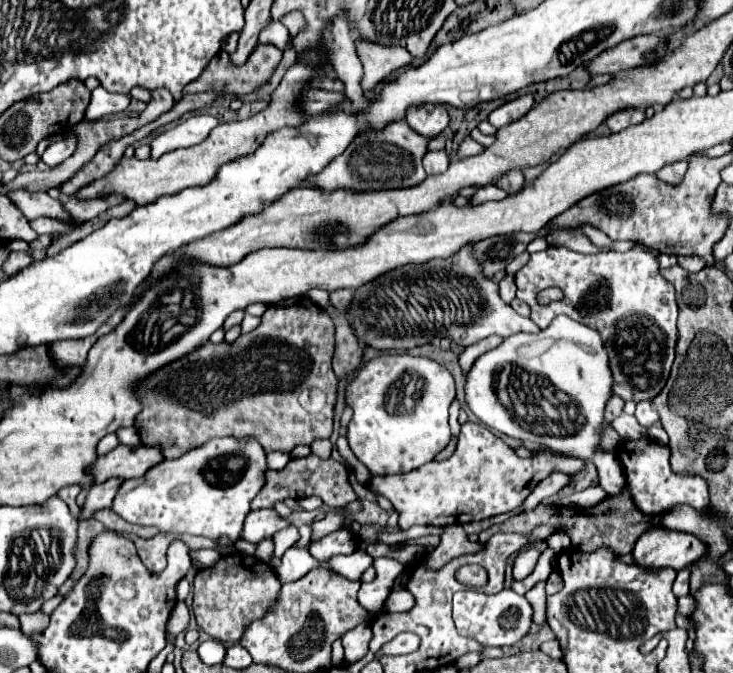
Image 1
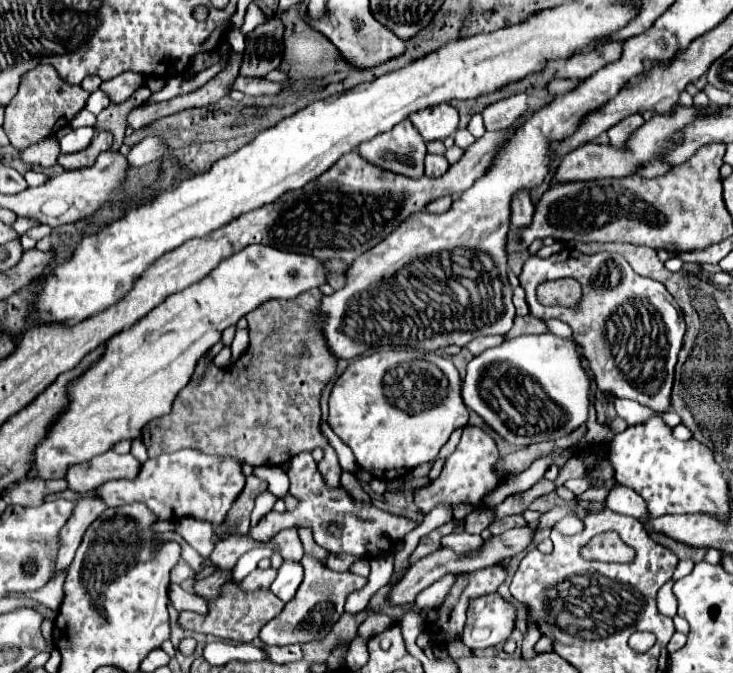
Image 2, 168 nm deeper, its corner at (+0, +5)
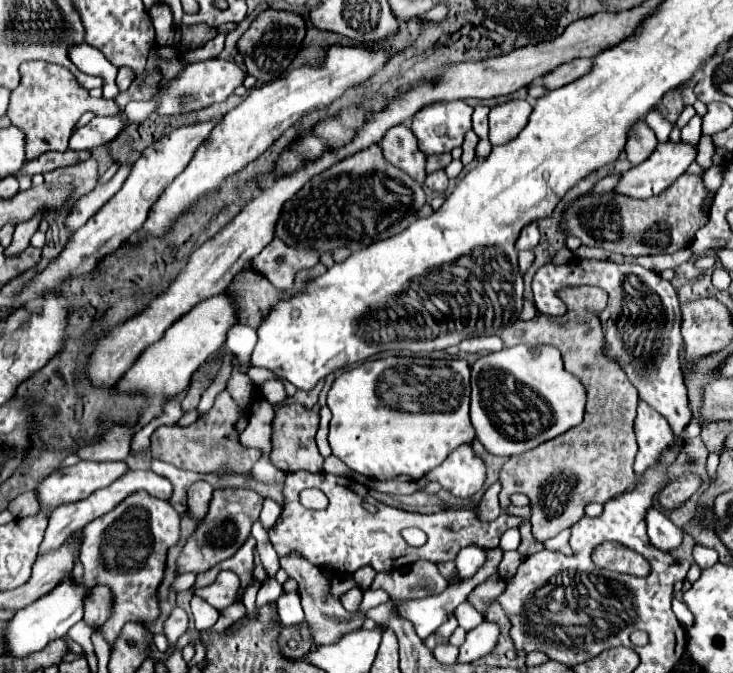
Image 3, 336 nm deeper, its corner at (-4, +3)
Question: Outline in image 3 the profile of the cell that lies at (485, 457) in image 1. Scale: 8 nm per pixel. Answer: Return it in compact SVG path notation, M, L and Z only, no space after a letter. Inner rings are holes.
M461 446L449 454L449 458L426 476L437 481L457 498L467 500L481 490L485 482L485 464L473 452L471 446Z

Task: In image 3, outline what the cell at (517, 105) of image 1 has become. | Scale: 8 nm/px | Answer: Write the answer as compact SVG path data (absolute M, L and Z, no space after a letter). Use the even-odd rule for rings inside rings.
M511 100L491 108L489 114L491 146L499 146L513 140L527 126L529 114L531 114L531 104L527 100Z

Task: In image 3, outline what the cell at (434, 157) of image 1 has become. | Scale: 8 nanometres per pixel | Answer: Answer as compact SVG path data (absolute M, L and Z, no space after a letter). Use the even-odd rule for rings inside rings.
M441 170L441 172L433 172L433 174L429 174L427 176L427 180L425 180L425 186L427 188L431 188L433 192L445 192L447 190L447 176L445 176L445 172Z

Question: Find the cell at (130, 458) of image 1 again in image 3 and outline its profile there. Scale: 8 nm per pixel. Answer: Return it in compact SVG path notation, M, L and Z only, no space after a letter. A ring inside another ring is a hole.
M81 460L75 466L67 466L67 468L59 468L53 474L45 476L39 486L35 488L37 498L43 506L49 508L57 508L63 504L71 504L71 502L79 502L87 496L91 496L95 490L99 488L107 488L109 484L113 484L119 476L123 476L127 472L127 464L125 462L85 462Z

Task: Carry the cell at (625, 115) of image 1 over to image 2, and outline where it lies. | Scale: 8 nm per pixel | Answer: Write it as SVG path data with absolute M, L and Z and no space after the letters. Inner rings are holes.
M631 114L629 118L621 120L619 124L611 126L611 128L607 130L609 140L613 142L613 146L623 146L625 140L629 138L629 134L631 134L637 126L641 126L641 124L643 124L643 116L641 116L641 114Z

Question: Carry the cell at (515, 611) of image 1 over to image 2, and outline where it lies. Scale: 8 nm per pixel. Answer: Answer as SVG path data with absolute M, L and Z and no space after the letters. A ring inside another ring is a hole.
M499 592L471 598L463 644L477 650L505 642L515 628L515 616L515 604L507 602Z

